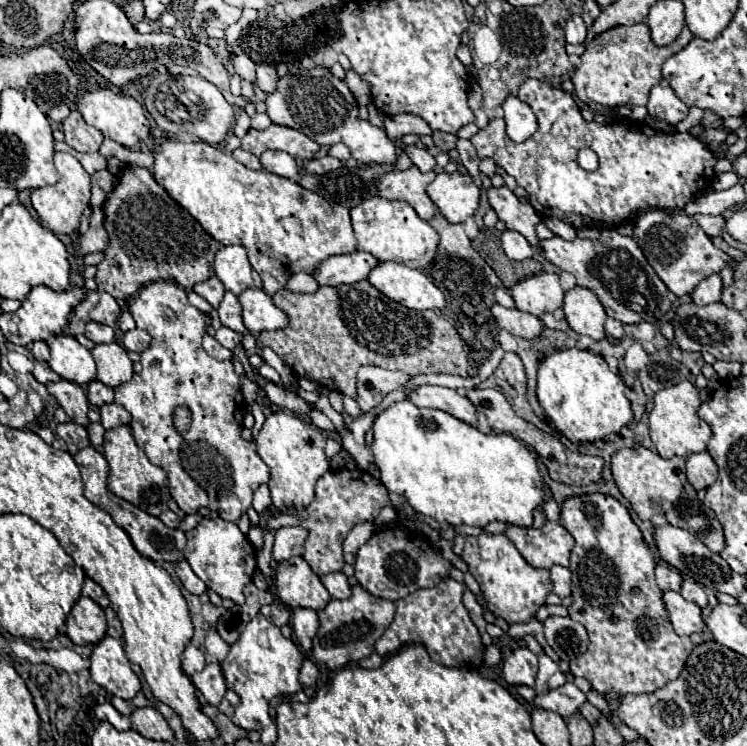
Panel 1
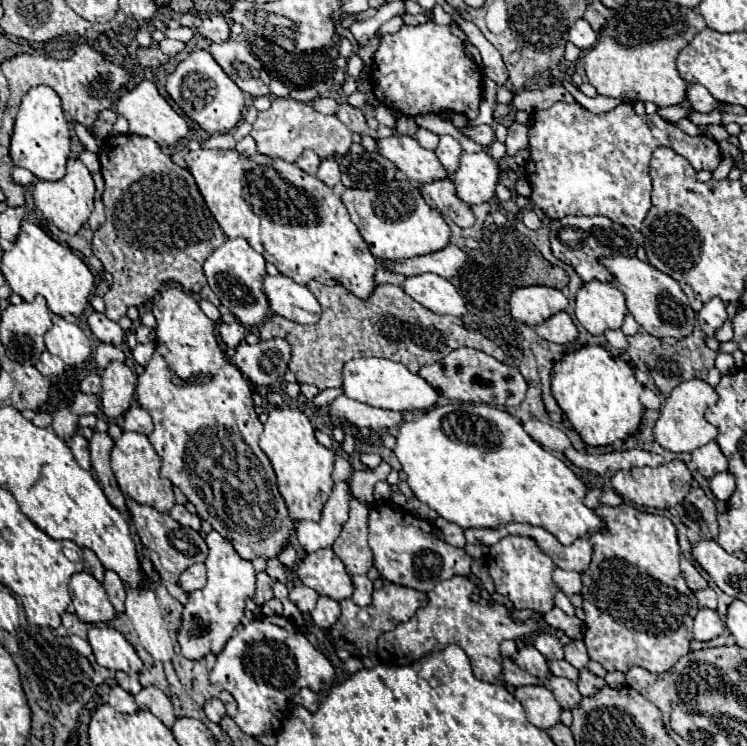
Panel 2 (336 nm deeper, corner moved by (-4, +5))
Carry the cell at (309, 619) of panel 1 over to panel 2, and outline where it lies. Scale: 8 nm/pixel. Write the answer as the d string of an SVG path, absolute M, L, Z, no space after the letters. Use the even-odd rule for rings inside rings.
M320 596L316 608L310 612L312 620L320 628L330 628L340 618L340 604L328 596Z

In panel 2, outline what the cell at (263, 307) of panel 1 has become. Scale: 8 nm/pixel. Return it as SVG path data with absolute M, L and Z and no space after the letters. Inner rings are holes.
M278 274L266 276L264 290L274 314L298 324L314 324L320 320L322 308L308 286L296 284L292 278Z

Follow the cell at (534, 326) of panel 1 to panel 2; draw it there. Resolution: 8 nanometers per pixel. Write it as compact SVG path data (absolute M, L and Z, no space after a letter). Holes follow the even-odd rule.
M558 312L544 324L534 328L544 340L554 342L554 344L570 344L578 338L578 328L568 316L568 312Z

